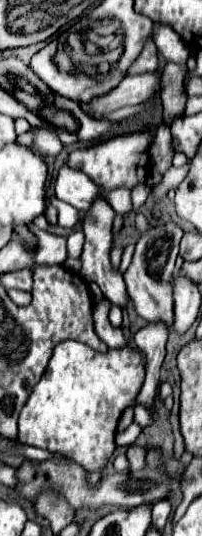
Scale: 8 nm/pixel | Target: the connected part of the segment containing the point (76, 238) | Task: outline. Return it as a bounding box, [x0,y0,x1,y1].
[67,230,83,258]

